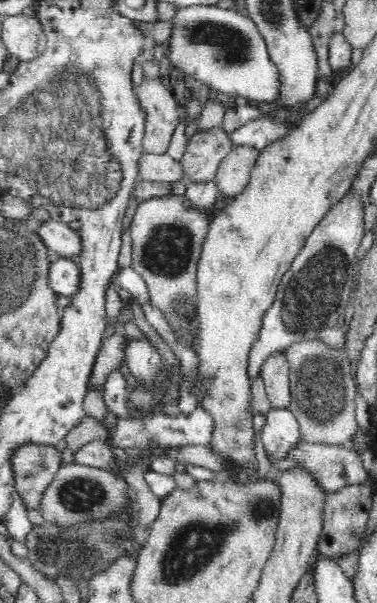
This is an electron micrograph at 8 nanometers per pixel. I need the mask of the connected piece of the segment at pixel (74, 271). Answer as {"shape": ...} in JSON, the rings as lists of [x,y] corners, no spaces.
{"shape":[[[58,259],[50,268],[50,283],[58,294],[76,297],[82,289],[82,267],[72,259]]]}

